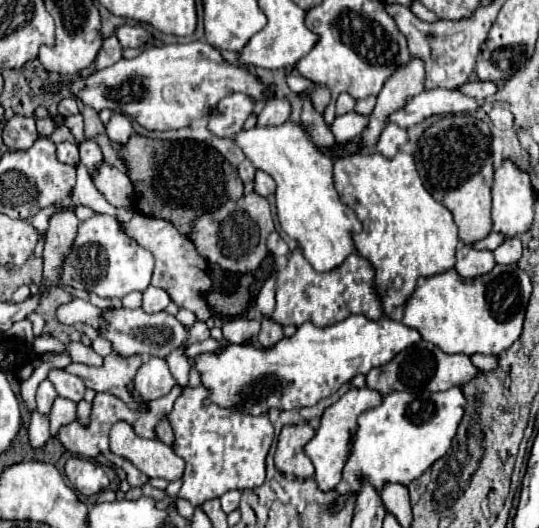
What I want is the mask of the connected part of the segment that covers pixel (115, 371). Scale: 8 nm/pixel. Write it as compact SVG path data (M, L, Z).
M108 355L100 367L70 363L68 371L78 375L86 387L90 387L94 391L112 393L112 395L120 397L124 403L128 403L128 407L138 411L138 409L142 409L142 405L128 391L128 385L134 379L140 365L142 365L140 355L132 355L126 359L118 357L118 355Z

